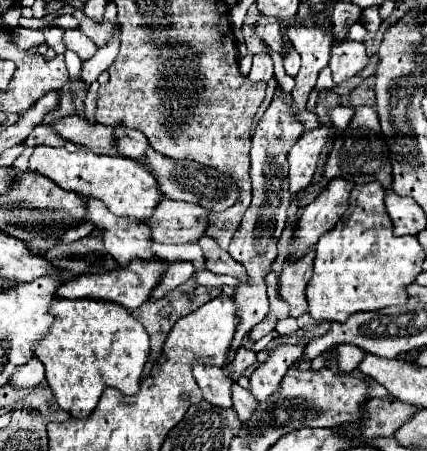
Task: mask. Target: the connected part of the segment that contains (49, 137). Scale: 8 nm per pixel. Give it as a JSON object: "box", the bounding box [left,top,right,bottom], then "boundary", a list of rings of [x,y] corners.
{"box":[23,125,65,147],"boundary":[[[35,125],[35,129],[31,131],[31,135],[23,141],[25,147],[35,147],[35,145],[51,145],[51,147],[65,147],[65,139],[57,137],[57,133],[53,133],[53,129],[49,129],[49,125]]]}

